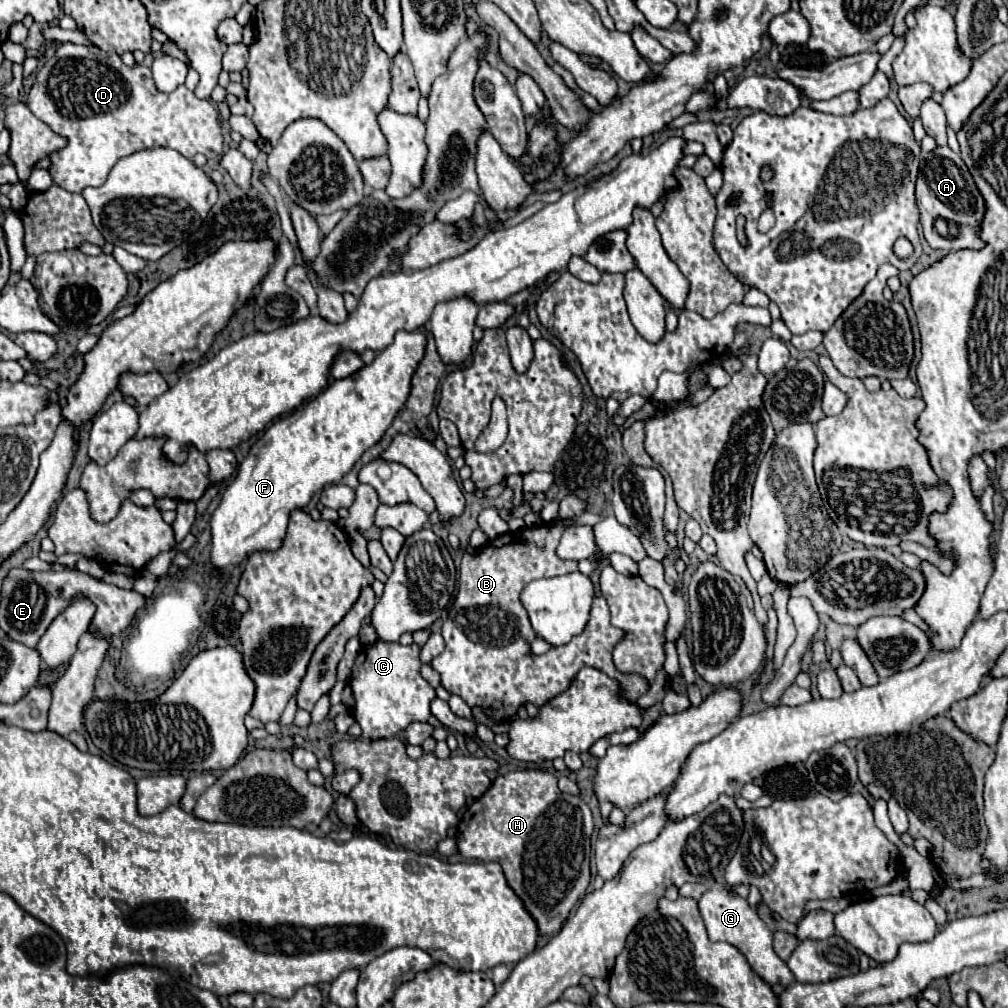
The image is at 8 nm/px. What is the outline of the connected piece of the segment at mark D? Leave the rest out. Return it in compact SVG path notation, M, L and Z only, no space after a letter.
M63 43L55 51L55 55L49 57L37 71L37 79L29 91L27 105L37 119L49 125L57 135L67 139L67 145L63 149L49 153L49 173L55 185L71 193L81 193L85 187L103 185L113 165L121 157L135 153L137 149L171 147L189 161L193 161L197 153L203 153L207 159L215 159L223 151L219 113L209 101L197 99L185 85L179 85L171 93L161 93L153 83L149 67L127 67L117 53L107 53L99 47Z

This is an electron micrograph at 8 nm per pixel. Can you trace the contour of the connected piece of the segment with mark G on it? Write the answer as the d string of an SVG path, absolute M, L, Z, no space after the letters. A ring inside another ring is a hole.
M715 883L711 891L703 893L703 897L699 899L699 911L701 917L705 921L707 933L711 941L725 941L731 943L733 947L737 947L745 959L749 961L749 965L753 967L753 971L769 985L783 985L787 987L793 981L793 973L789 971L787 963L783 963L783 959L773 951L773 933L771 929L765 925L765 921L761 921L761 917L751 909L751 905L741 899L739 895L733 895L725 889L725 885Z

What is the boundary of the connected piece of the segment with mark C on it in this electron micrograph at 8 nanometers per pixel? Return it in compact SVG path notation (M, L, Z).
M377 641L357 655L349 683L355 697L353 715L365 739L395 737L409 723L431 717L429 703L435 699L435 689L421 677L419 651L421 647L415 643L403 647L399 643Z

